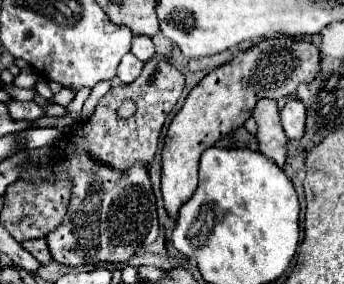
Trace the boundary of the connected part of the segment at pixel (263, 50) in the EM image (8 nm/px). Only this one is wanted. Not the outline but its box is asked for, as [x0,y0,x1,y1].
[162,37,320,219]

